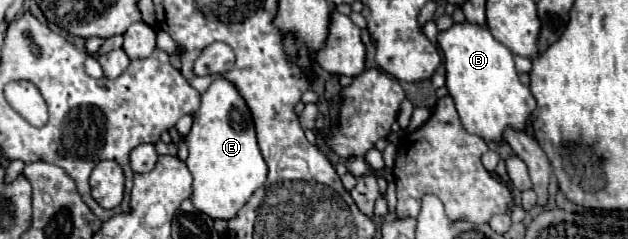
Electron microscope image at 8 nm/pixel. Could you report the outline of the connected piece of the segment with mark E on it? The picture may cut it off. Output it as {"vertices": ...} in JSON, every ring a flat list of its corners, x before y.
{"vertices":[[219,77,201,95,201,107,193,115,193,127,187,135,187,169,193,175,191,201,211,219,229,221,267,181,267,163,259,151,251,113,233,83]]}

